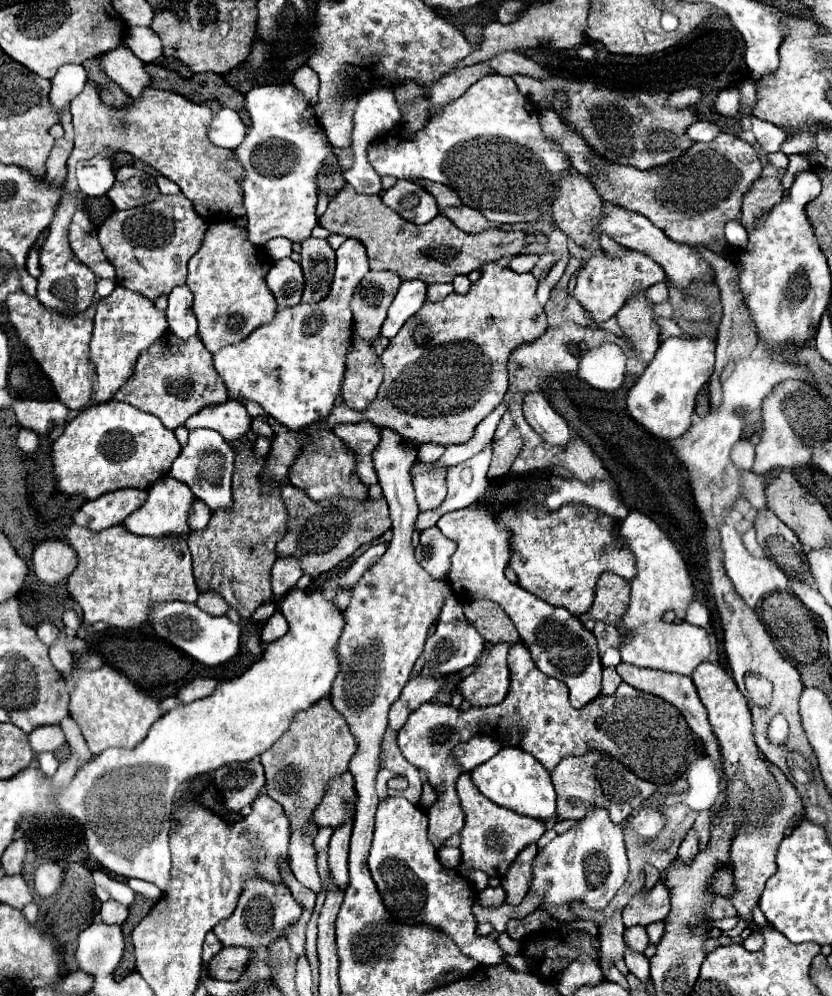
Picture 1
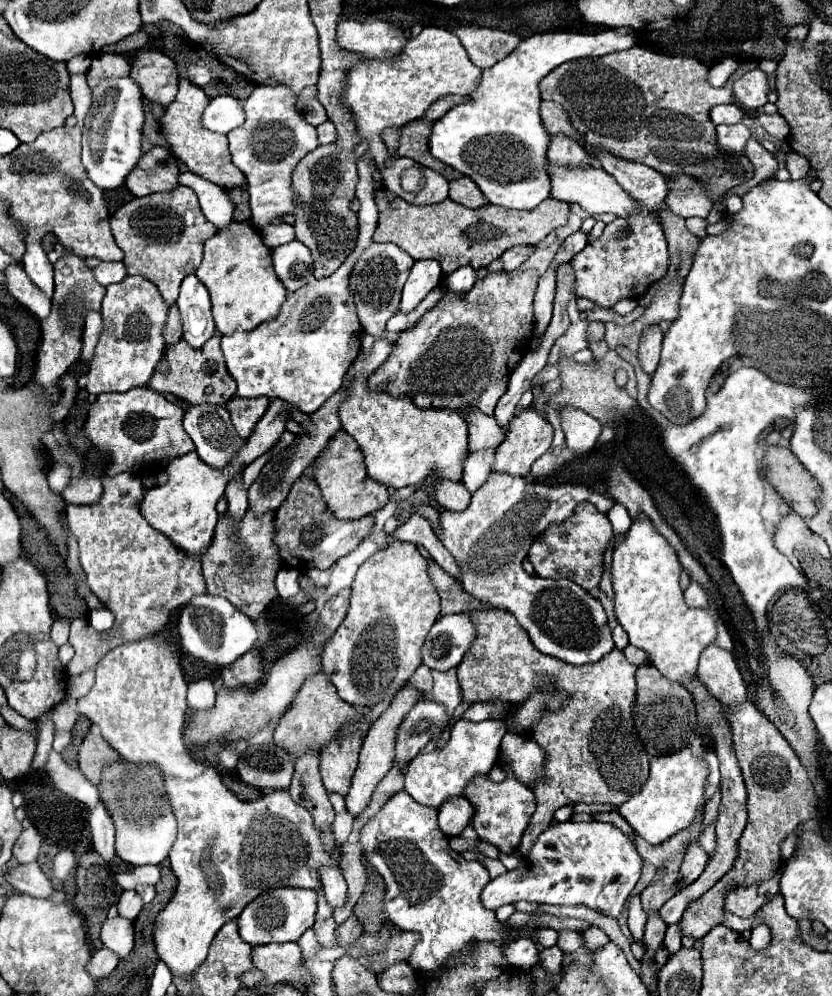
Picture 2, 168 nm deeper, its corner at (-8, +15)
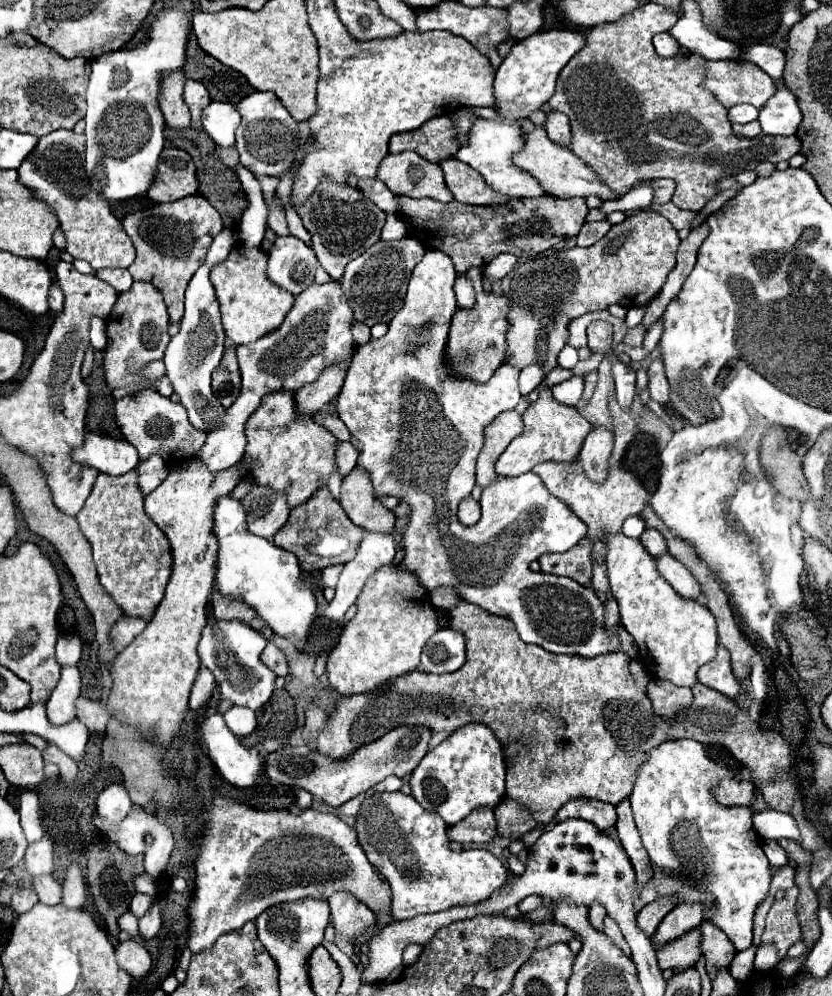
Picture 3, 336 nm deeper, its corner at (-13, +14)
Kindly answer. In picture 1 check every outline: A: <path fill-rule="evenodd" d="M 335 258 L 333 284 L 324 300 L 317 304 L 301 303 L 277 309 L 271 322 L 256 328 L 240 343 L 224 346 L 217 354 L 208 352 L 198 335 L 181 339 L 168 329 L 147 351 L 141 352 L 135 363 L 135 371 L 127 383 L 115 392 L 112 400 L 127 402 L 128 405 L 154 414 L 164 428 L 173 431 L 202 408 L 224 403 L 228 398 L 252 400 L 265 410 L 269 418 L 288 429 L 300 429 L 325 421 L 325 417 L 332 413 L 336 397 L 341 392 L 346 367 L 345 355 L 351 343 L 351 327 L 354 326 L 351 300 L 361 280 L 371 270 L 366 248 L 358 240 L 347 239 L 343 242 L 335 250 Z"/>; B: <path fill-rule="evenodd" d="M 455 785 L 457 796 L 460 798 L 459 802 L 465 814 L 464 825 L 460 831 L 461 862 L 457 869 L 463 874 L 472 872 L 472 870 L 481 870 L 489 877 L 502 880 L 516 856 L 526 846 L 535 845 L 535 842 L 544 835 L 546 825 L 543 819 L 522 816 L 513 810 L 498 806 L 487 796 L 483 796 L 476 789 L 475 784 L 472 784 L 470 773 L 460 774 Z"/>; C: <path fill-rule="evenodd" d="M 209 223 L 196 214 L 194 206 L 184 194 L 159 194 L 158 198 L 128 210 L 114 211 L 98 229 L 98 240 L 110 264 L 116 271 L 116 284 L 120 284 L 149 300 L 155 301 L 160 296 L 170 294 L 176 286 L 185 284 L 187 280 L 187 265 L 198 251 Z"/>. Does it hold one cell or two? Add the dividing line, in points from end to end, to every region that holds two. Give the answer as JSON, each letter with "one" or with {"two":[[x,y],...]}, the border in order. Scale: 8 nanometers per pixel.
{"A":{"two":[[213,354],[212,367],[226,388],[229,397]]},"B":"one","C":"one"}

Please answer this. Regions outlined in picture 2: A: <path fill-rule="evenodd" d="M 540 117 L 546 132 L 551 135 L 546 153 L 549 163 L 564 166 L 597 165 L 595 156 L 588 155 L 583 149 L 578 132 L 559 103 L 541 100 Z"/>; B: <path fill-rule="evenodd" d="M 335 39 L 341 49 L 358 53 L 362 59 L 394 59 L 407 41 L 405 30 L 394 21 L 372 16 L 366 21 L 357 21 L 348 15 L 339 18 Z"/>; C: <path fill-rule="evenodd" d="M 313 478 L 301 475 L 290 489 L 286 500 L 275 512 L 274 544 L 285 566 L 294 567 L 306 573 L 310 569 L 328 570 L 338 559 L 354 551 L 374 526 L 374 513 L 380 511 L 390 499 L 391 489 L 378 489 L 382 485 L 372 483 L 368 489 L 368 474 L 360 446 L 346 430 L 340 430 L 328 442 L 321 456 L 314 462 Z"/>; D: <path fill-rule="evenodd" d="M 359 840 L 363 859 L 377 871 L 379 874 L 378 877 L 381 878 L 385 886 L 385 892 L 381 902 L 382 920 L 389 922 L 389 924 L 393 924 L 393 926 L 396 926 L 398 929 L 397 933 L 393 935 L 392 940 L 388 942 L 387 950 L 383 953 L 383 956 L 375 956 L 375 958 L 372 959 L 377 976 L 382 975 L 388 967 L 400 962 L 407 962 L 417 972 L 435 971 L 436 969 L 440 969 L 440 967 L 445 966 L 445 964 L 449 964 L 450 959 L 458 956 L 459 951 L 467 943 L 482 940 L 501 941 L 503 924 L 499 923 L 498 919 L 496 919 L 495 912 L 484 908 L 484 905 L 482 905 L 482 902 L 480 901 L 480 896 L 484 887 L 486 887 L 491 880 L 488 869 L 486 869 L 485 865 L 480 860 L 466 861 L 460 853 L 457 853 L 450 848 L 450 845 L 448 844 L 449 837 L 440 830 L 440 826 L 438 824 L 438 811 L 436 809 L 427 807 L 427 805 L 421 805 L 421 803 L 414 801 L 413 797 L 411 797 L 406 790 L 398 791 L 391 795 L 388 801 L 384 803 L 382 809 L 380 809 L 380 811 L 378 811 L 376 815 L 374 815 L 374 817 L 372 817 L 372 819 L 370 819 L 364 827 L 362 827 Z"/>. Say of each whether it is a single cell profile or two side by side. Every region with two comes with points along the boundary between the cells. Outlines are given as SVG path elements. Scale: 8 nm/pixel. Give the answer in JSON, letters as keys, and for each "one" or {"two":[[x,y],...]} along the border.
{"A":{"two":[[551,136],[557,133],[564,133],[580,142]]},"B":"one","C":{"two":[[313,478],[327,508],[337,518],[373,516]]},"D":{"two":[[398,930],[411,930],[419,937],[407,961]]}}

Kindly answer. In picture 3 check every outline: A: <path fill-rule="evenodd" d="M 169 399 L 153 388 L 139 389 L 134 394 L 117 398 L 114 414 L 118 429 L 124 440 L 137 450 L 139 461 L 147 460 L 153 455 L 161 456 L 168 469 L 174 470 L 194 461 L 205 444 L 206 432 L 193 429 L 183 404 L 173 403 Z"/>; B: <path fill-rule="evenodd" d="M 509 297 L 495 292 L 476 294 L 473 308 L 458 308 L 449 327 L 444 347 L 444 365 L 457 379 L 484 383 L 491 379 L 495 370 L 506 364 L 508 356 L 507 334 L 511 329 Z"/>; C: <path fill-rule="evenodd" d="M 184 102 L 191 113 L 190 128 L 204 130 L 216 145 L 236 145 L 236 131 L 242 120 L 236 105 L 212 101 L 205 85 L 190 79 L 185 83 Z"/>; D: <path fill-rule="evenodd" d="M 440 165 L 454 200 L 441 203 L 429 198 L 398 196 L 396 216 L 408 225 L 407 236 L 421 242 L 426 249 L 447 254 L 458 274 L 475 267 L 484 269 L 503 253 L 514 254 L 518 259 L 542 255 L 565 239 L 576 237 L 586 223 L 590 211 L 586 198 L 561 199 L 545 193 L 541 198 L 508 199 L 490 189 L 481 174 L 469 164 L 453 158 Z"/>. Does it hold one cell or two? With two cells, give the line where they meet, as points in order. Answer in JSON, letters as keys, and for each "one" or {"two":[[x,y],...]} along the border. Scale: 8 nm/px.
{"A":"one","B":"one","C":{"two":[[212,101],[202,110],[200,116],[200,124],[203,129]]},"D":{"two":[[454,200],[478,205],[508,201]]}}

